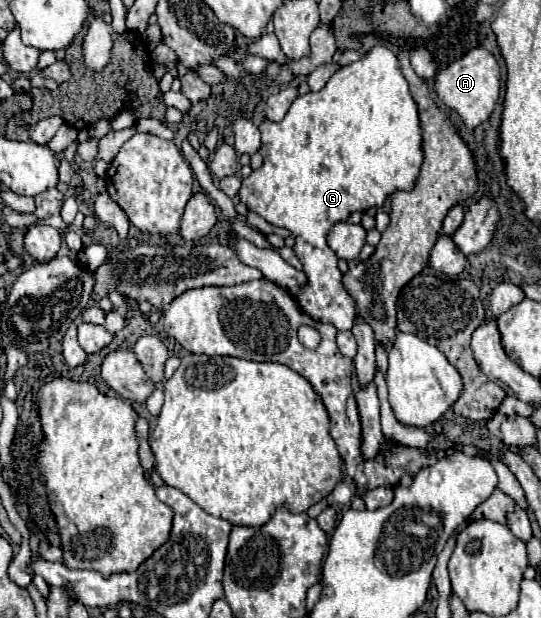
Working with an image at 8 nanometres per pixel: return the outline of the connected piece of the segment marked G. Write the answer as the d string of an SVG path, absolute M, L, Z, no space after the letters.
M374 45L358 61L340 67L320 91L296 97L280 123L262 121L260 133L264 165L252 171L250 177L242 179L240 197L268 223L292 231L292 237L296 239L294 251L308 277L308 285L304 285L298 295L302 309L312 319L330 323L338 331L352 329L356 319L356 301L342 285L338 257L328 247L326 237L336 223L348 221L350 213L382 207L386 197L394 191L412 191L424 161L418 105L410 95L398 57L388 47Z

